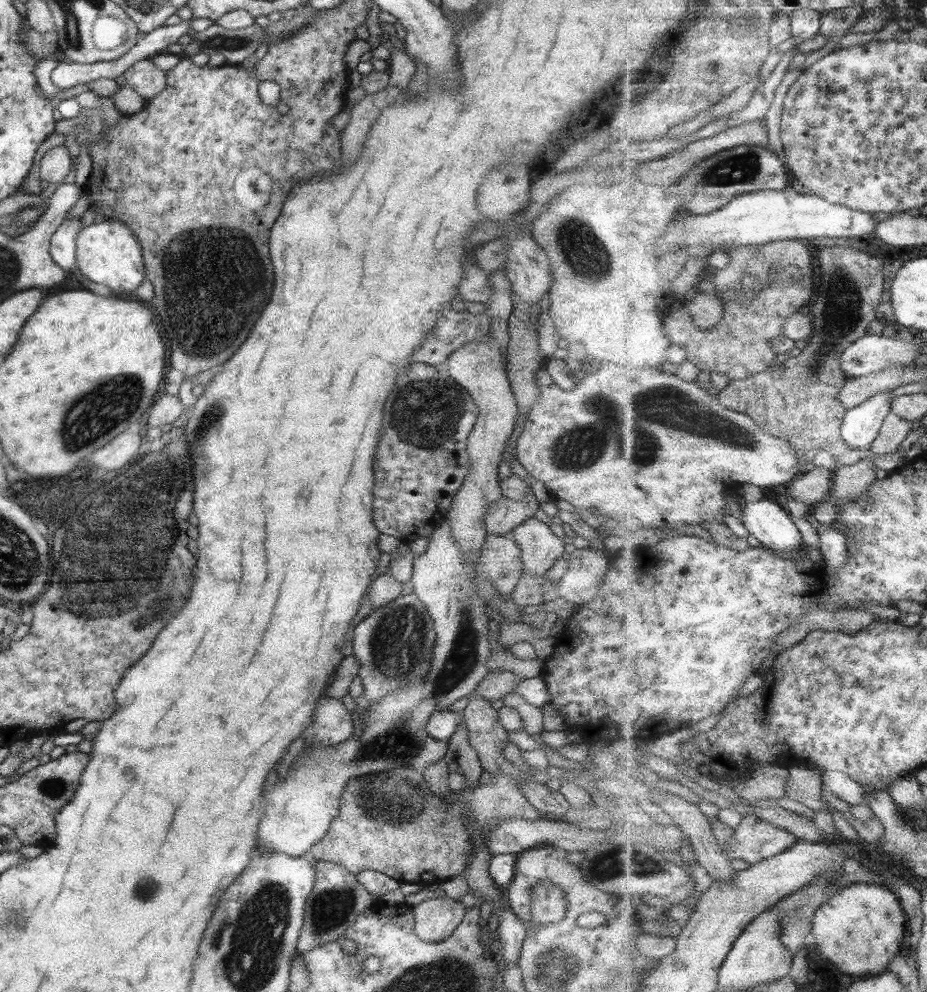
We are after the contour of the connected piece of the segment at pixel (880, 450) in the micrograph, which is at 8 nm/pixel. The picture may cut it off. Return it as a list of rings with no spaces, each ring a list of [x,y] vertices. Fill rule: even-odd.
[[[892,410],[884,420],[879,436],[872,444],[872,452],[880,456],[897,453],[903,440],[909,436],[909,432],[911,432],[911,421],[901,418]]]

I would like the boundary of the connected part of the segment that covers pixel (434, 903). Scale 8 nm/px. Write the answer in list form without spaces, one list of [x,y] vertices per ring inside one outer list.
[[[423,898],[412,906],[414,933],[430,943],[439,942],[453,932],[463,917],[465,908],[457,901],[444,898]]]

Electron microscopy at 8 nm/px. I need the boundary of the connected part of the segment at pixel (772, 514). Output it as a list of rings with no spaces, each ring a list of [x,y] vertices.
[[[765,498],[749,504],[744,504],[742,501],[739,502],[742,506],[741,523],[763,547],[781,556],[785,555],[785,552],[799,552],[805,546],[799,527],[793,522],[792,517],[784,506]]]

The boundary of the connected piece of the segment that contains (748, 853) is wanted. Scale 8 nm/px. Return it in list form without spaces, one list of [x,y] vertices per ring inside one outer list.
[[[751,810],[734,829],[730,843],[721,845],[729,858],[739,858],[752,865],[780,855],[784,850],[794,847],[798,840],[796,834],[769,824]]]

